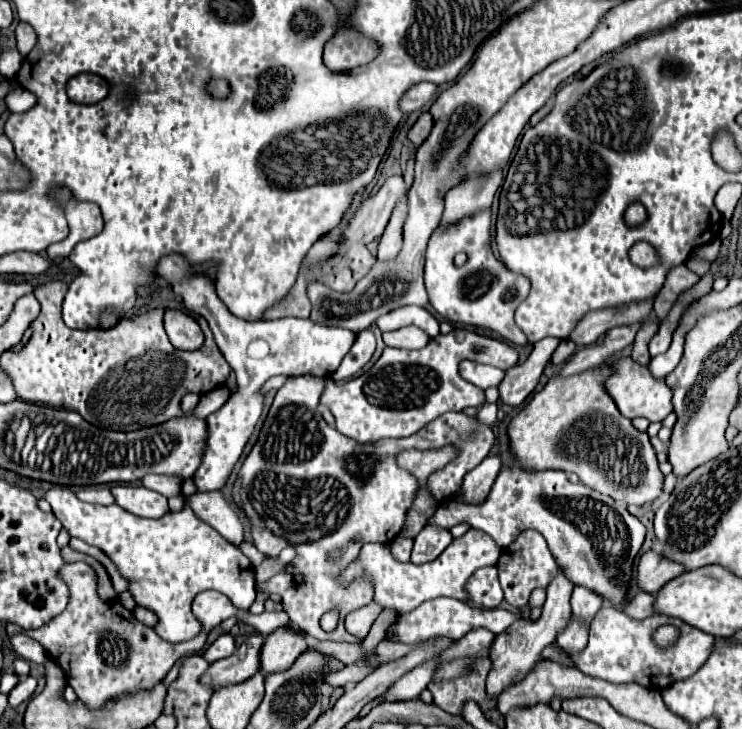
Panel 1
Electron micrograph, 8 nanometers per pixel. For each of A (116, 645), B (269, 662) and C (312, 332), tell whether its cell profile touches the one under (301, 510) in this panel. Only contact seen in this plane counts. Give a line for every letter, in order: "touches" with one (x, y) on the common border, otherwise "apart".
A: touches (289, 617)
B: touches (299, 628)
C: touches (307, 374)

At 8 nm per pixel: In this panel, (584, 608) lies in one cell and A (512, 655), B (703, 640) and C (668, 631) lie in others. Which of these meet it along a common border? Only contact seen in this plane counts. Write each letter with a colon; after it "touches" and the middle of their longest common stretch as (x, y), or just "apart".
A: touches (570, 599)
B: touches (596, 614)
C: apart

